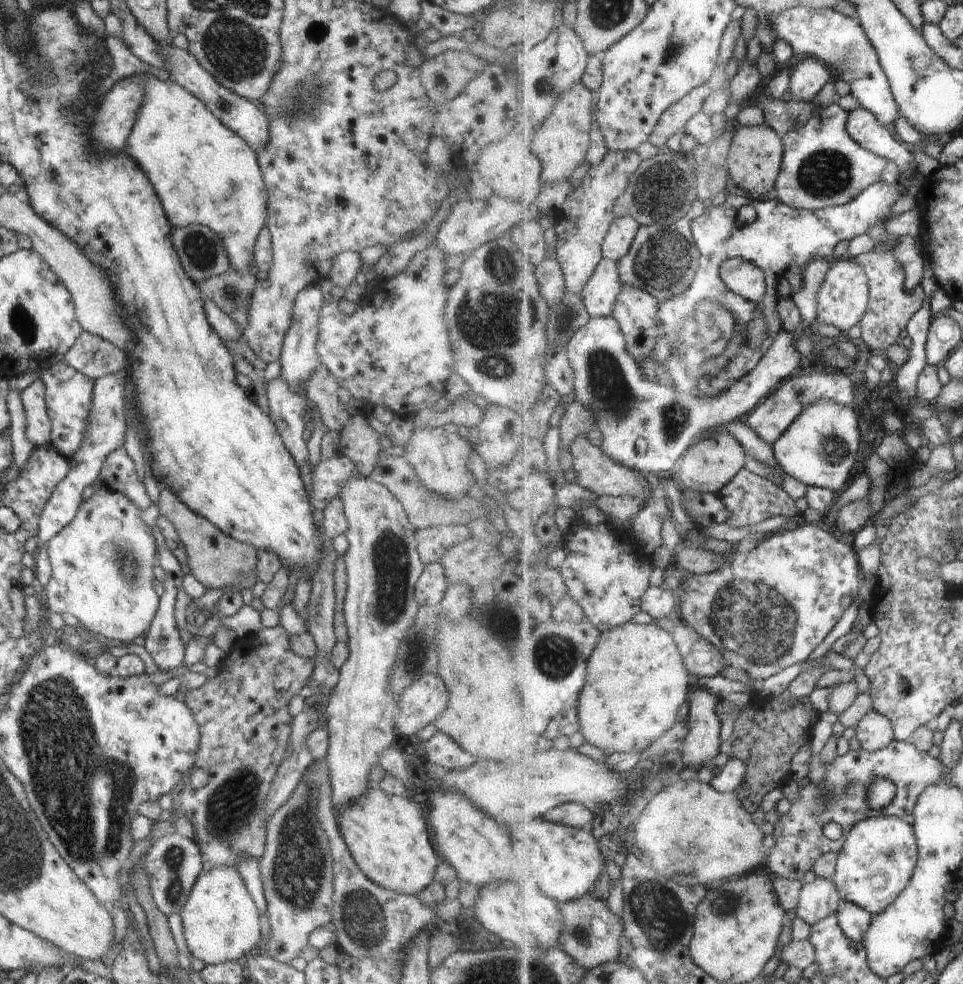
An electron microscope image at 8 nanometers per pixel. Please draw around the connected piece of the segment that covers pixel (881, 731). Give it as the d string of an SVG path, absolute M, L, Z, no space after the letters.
M876 709L871 711L858 724L857 739L863 749L868 751L882 751L890 747L896 740L894 722Z

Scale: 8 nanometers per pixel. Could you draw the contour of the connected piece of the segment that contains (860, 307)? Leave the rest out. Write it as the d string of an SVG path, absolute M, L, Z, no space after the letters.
M853 258L836 259L817 294L819 303L817 322L838 327L845 336L854 326L860 326L868 315L871 300L870 278L866 270Z

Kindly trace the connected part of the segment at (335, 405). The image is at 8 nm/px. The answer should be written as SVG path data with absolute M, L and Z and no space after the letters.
M318 364L318 368L306 382L305 394L316 405L315 409L320 412L326 428L340 433L351 416L339 402L337 394L339 388L328 368Z

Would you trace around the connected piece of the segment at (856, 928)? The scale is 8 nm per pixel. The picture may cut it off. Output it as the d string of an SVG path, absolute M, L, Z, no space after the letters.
M843 899L837 914L838 918L840 918L842 929L850 940L866 944L866 936L870 932L874 914L866 910L866 908L862 908L862 906Z

